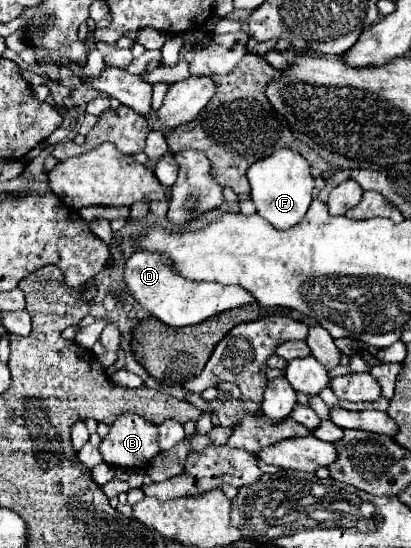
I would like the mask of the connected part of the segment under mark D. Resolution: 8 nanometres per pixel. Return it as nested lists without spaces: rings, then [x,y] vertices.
[[[135,252],[127,264],[125,264],[125,284],[129,292],[135,296],[135,300],[149,310],[157,320],[161,320],[167,326],[181,328],[181,326],[193,326],[199,324],[211,316],[217,316],[219,312],[255,304],[257,300],[253,298],[251,292],[247,292],[241,286],[221,286],[215,282],[193,282],[183,276],[179,276],[171,260],[163,254],[153,254],[153,252]]]

